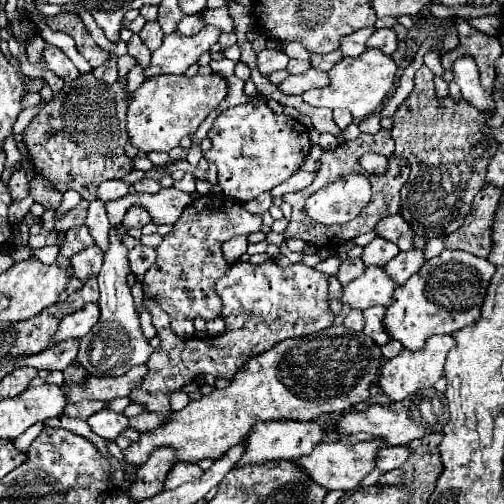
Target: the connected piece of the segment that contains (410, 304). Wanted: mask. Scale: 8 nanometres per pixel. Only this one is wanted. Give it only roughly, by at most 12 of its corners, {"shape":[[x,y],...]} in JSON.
{"shape":[[430,258],[394,292],[386,332],[420,350],[474,326],[496,266]]}

